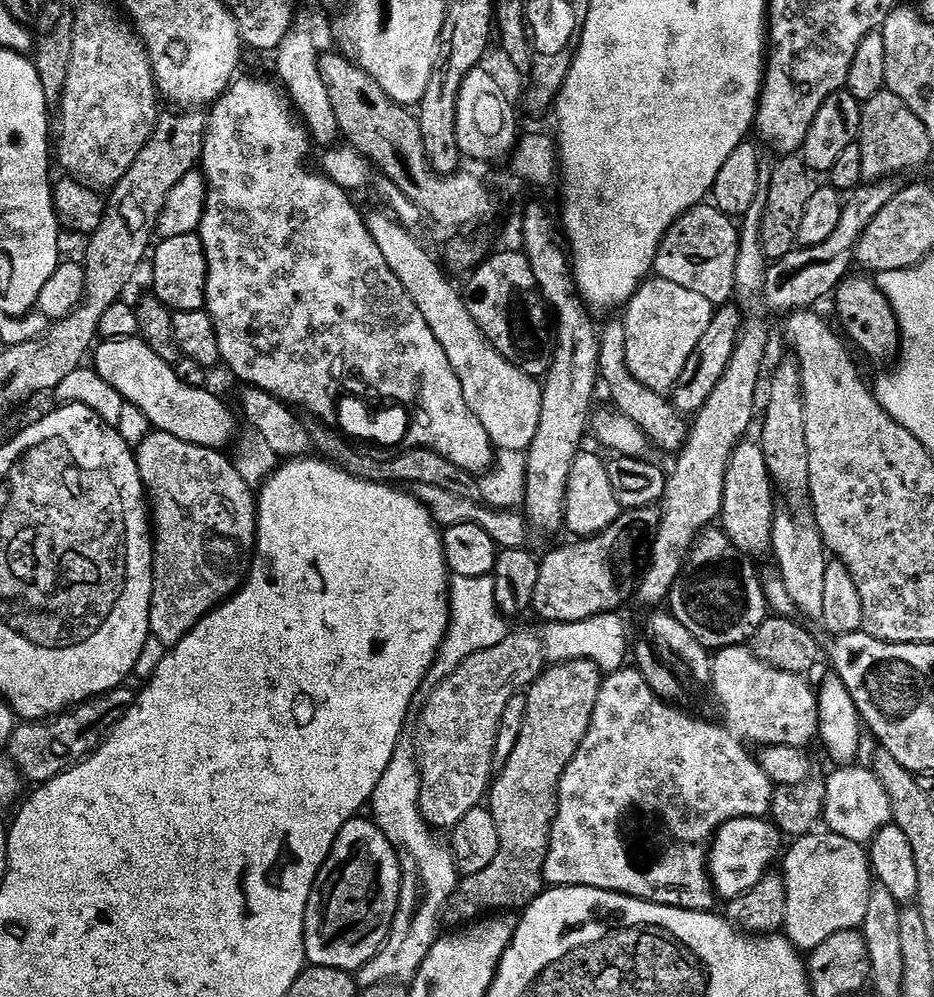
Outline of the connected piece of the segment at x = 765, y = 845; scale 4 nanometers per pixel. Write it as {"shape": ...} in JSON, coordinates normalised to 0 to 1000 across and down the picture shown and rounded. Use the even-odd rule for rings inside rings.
{"shape":[[[813,818],[786,820],[767,834],[758,861],[758,876],[762,878],[762,890],[768,900],[776,904],[799,897],[818,879],[823,878],[827,866],[832,866],[837,855],[837,836],[825,821]]]}

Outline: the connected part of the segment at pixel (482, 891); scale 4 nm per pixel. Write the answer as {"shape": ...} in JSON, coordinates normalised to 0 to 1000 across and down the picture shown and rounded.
{"shape":[[[608,662],[604,666],[592,665],[590,668],[584,669],[582,675],[575,680],[569,690],[564,691],[563,697],[565,703],[563,704],[563,720],[559,724],[559,732],[555,736],[555,744],[550,748],[550,756],[546,756],[544,763],[534,771],[533,780],[528,781],[525,787],[525,813],[529,824],[533,824],[533,841],[535,842],[533,857],[529,860],[529,865],[525,865],[525,869],[520,869],[520,873],[515,873],[514,876],[507,877],[506,879],[496,880],[496,882],[489,886],[488,895],[480,902],[480,910],[478,912],[479,922],[482,921],[488,926],[485,928],[493,929],[498,925],[509,924],[519,917],[535,917],[541,913],[560,913],[564,911],[566,907],[571,907],[572,904],[578,900],[578,896],[584,894],[582,870],[585,869],[585,861],[587,860],[591,825],[595,819],[595,806],[600,802],[600,781],[606,772],[606,768],[610,768],[615,756],[619,756],[619,748],[623,748],[623,740],[627,740],[627,732],[632,732],[632,722],[636,720],[636,706],[640,704],[643,685],[645,675],[639,666],[631,662]]]}

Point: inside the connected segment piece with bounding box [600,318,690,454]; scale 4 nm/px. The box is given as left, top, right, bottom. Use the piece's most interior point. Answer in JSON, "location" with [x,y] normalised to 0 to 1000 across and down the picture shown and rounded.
{"location":[699,413]}

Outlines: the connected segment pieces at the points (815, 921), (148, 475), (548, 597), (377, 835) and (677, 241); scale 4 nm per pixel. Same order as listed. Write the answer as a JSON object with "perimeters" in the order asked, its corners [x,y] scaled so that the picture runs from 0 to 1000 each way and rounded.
{"perimeters":[[[[885,832],[851,840],[845,847],[848,848],[845,851],[843,848],[837,859],[837,878],[842,885],[838,934],[848,948],[853,953],[868,953],[901,933],[920,932],[927,921],[927,909],[931,909],[936,890],[929,851]]],[[[161,432],[151,445],[143,449],[146,466],[154,484],[157,501],[161,503],[161,522],[165,527],[165,565],[163,568],[163,607],[161,608],[162,637],[169,643],[183,648],[195,644],[198,636],[221,616],[225,616],[240,603],[246,601],[266,581],[266,571],[270,568],[270,559],[274,552],[274,511],[275,494],[259,481],[252,464],[239,456],[239,452],[229,449],[217,449],[203,443],[195,443],[195,439],[186,439],[186,435]]],[[[701,509],[678,510],[665,513],[660,525],[648,534],[638,538],[618,541],[617,546],[605,550],[595,550],[587,559],[578,562],[576,588],[572,588],[571,615],[575,614],[591,628],[623,624],[649,614],[660,614],[668,606],[672,594],[655,582],[655,573],[664,574],[677,562],[677,549],[681,546],[681,537],[701,531],[707,525],[708,515]]],[[[385,821],[366,828],[328,909],[325,957],[336,971],[361,971],[380,977],[405,957],[420,936],[430,889],[428,863],[410,832],[397,821]]],[[[755,203],[730,215],[709,239],[702,256],[701,276],[743,291],[764,307],[774,307],[788,297],[786,267],[790,267],[792,234],[785,218]]]]}

